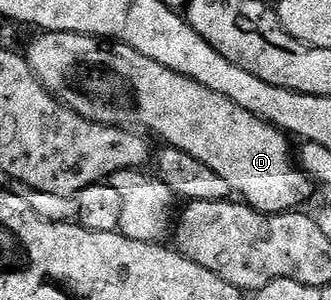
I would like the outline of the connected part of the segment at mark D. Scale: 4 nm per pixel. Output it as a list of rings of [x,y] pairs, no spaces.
[[[49,31],[36,34],[36,36],[36,39],[28,45],[27,51],[25,50],[27,64],[33,69],[37,81],[43,83],[43,88],[50,95],[54,95],[66,107],[73,108],[79,115],[83,115],[86,119],[92,119],[95,123],[103,123],[106,127],[125,127],[128,129],[140,127],[144,132],[150,133],[152,136],[160,135],[163,138],[162,142],[166,146],[181,149],[185,153],[189,153],[189,157],[197,157],[197,161],[209,165],[209,169],[213,169],[213,173],[217,173],[217,177],[221,177],[221,181],[225,181],[228,192],[235,194],[236,191],[239,194],[236,196],[242,202],[248,203],[253,209],[257,209],[266,215],[280,215],[283,211],[294,211],[302,208],[304,206],[302,203],[310,197],[313,183],[306,172],[303,171],[303,168],[300,167],[296,156],[294,154],[291,156],[292,140],[279,128],[273,126],[272,123],[265,122],[261,117],[257,117],[253,113],[241,109],[233,101],[229,101],[229,97],[221,97],[221,93],[213,93],[213,89],[205,89],[205,85],[197,85],[197,81],[165,69],[165,65],[137,53],[137,49],[133,49],[128,43],[117,43],[110,39],[100,39],[97,35],[78,35],[68,31]]]

